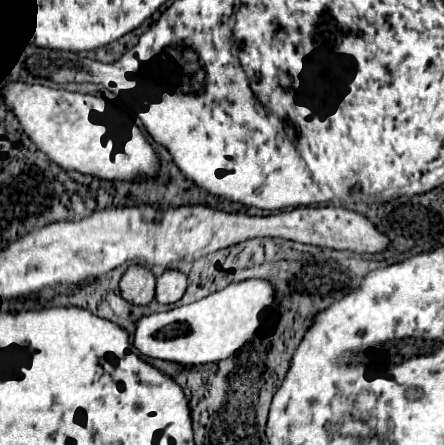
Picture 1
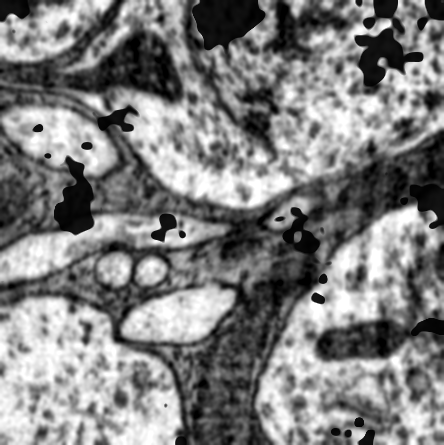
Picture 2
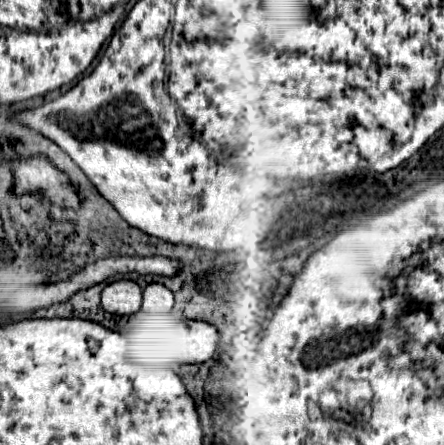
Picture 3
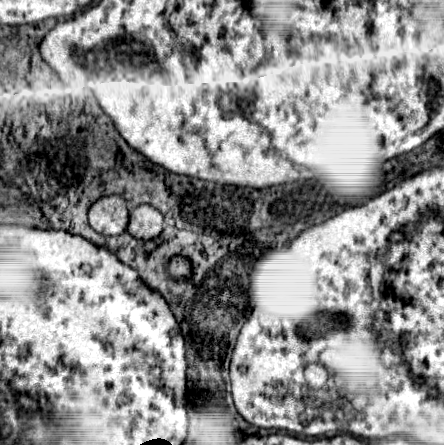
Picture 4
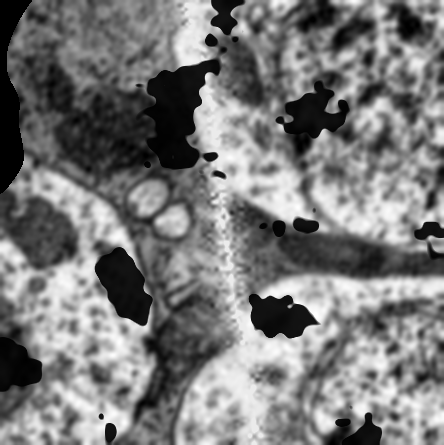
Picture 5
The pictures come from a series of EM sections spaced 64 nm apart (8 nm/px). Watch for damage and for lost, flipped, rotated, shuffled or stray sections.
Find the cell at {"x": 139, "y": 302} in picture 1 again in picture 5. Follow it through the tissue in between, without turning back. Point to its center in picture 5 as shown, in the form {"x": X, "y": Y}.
{"x": 148, "y": 199}

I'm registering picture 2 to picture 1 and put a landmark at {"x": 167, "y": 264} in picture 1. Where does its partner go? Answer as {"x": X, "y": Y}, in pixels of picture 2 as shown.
{"x": 147, "y": 251}

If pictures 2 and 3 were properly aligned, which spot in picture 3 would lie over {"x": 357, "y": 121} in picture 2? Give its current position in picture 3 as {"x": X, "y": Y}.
{"x": 339, "y": 121}

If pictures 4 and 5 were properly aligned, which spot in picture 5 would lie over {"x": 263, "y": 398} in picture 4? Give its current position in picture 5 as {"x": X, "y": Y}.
{"x": 202, "y": 437}

